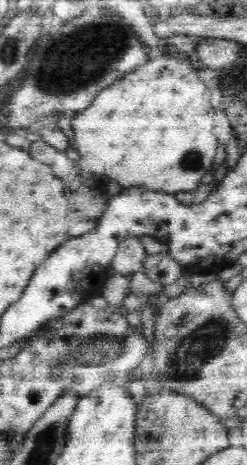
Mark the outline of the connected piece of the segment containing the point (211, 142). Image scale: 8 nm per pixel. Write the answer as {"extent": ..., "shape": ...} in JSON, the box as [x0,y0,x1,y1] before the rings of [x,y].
{"extent":[71,54,216,194],"shape":[[[190,54],[155,56],[144,65],[114,81],[112,87],[102,91],[88,110],[74,114],[71,121],[74,130],[74,149],[80,153],[78,165],[83,172],[103,175],[117,181],[123,189],[145,187],[152,191],[176,194],[193,191],[202,177],[212,168],[216,155],[216,137],[210,131],[202,131],[212,113],[213,93],[206,85],[207,76]]]}

